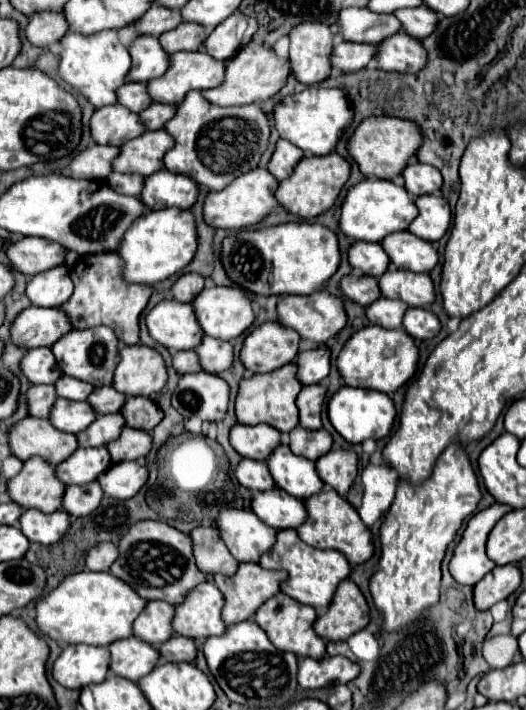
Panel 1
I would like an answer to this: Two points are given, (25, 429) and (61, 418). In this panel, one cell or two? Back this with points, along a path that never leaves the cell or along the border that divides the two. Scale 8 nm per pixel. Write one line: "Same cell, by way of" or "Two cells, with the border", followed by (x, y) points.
Two cells, with the border (49, 419), (49, 421), (58, 430), (63, 430), (64, 432), (69, 432), (70, 434), (77, 435)

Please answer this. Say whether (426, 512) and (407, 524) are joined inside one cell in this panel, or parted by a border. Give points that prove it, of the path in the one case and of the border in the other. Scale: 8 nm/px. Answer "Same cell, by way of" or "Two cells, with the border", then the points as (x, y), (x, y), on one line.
Same cell, by way of (422, 521)

